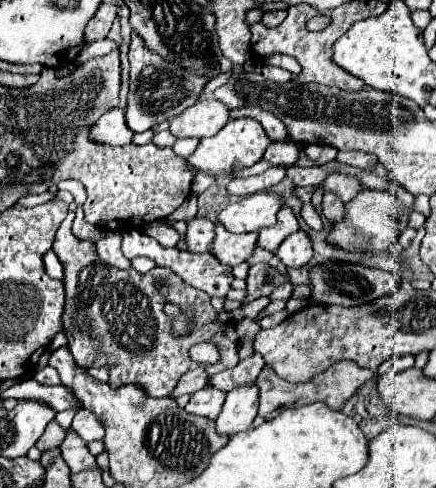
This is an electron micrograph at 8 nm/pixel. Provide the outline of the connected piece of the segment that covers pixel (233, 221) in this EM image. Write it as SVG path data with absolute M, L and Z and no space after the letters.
M260 191L222 209L218 221L224 223L234 233L260 231L262 227L276 223L276 213L282 207L284 207L282 195Z

